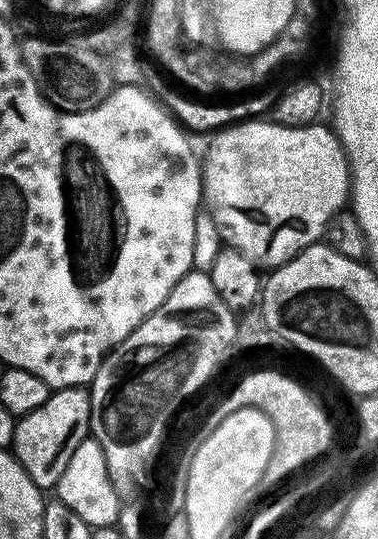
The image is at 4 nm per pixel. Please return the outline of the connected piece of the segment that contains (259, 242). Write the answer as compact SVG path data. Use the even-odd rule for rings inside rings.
M240 121L230 127L224 127L214 136L215 139L207 147L207 156L204 154L201 159L203 169L203 203L206 214L211 216L215 227L219 230L219 238L232 251L239 251L256 268L274 269L282 263L292 259L297 253L301 253L312 243L320 242L328 234L328 228L332 226L336 216L344 210L351 193L351 168L347 161L347 155L343 151L343 146L338 135L330 126L319 127L312 125L309 127L283 127L274 121L267 123L255 123L259 121Z

